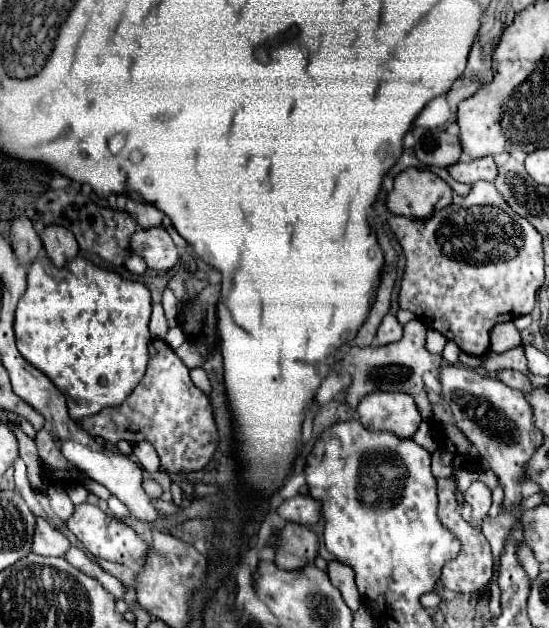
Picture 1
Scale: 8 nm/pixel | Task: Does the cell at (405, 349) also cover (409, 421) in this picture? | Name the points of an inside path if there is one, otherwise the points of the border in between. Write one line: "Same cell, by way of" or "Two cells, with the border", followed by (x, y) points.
Two cells, with the border (356, 410), (361, 399), (371, 393), (406, 393), (415, 400), (422, 420)

